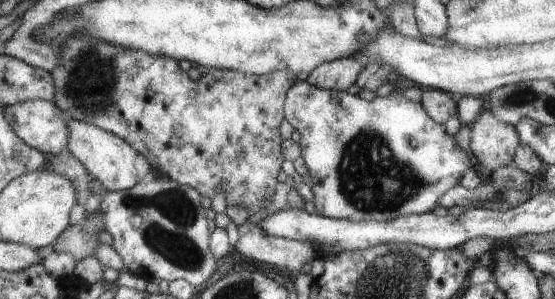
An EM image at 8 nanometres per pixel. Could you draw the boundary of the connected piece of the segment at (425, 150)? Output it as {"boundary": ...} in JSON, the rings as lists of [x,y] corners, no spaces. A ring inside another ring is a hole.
{"boundary":[[[296,80],[296,83],[288,89],[287,99],[285,100],[285,120],[290,123],[291,127],[297,133],[300,138],[299,153],[303,158],[309,177],[311,177],[310,188],[313,192],[313,199],[311,199],[314,205],[314,211],[316,215],[323,217],[349,220],[352,222],[358,221],[381,221],[381,220],[392,220],[399,216],[408,216],[411,214],[420,214],[431,211],[437,200],[440,199],[441,195],[447,191],[447,189],[453,189],[455,185],[459,185],[459,179],[467,169],[475,166],[473,159],[469,152],[465,152],[457,141],[445,133],[443,125],[433,121],[433,118],[428,116],[427,111],[420,102],[412,102],[405,98],[401,90],[395,88],[387,96],[375,96],[372,100],[366,101],[361,99],[356,94],[350,94],[347,92],[337,92],[328,89],[321,89],[309,85],[306,81],[300,82]]]}

